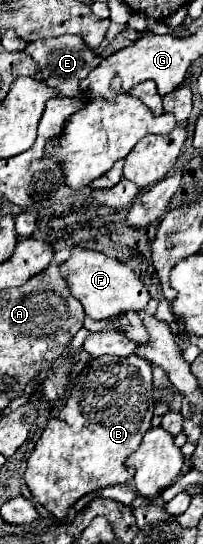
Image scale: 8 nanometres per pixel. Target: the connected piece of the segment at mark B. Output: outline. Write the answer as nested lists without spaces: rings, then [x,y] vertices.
[[[137,355],[95,357],[75,377],[73,385],[75,387],[71,389],[71,395],[61,409],[61,417],[49,419],[39,441],[35,443],[35,449],[27,459],[27,469],[25,469],[25,483],[31,495],[55,519],[65,519],[69,507],[87,493],[101,491],[109,485],[123,485],[135,475],[135,469],[127,467],[125,459],[139,447],[141,437],[151,427],[151,417],[153,417],[151,363],[147,363]]]

